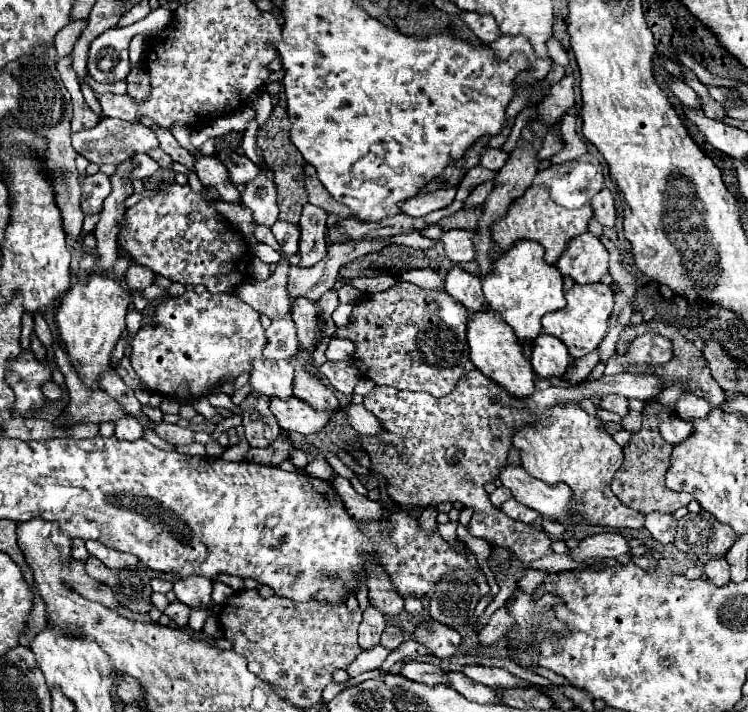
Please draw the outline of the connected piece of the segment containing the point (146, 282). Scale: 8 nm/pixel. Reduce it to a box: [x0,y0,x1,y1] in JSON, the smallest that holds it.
[125,264,155,290]

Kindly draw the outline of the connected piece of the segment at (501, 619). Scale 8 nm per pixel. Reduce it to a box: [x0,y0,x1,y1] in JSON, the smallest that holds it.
[479,606,515,646]

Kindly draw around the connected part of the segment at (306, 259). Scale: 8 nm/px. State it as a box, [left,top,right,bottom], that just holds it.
[299,204,327,268]

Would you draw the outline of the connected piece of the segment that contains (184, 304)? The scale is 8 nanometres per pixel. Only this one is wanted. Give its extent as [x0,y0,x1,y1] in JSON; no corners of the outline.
[131,290,265,402]

